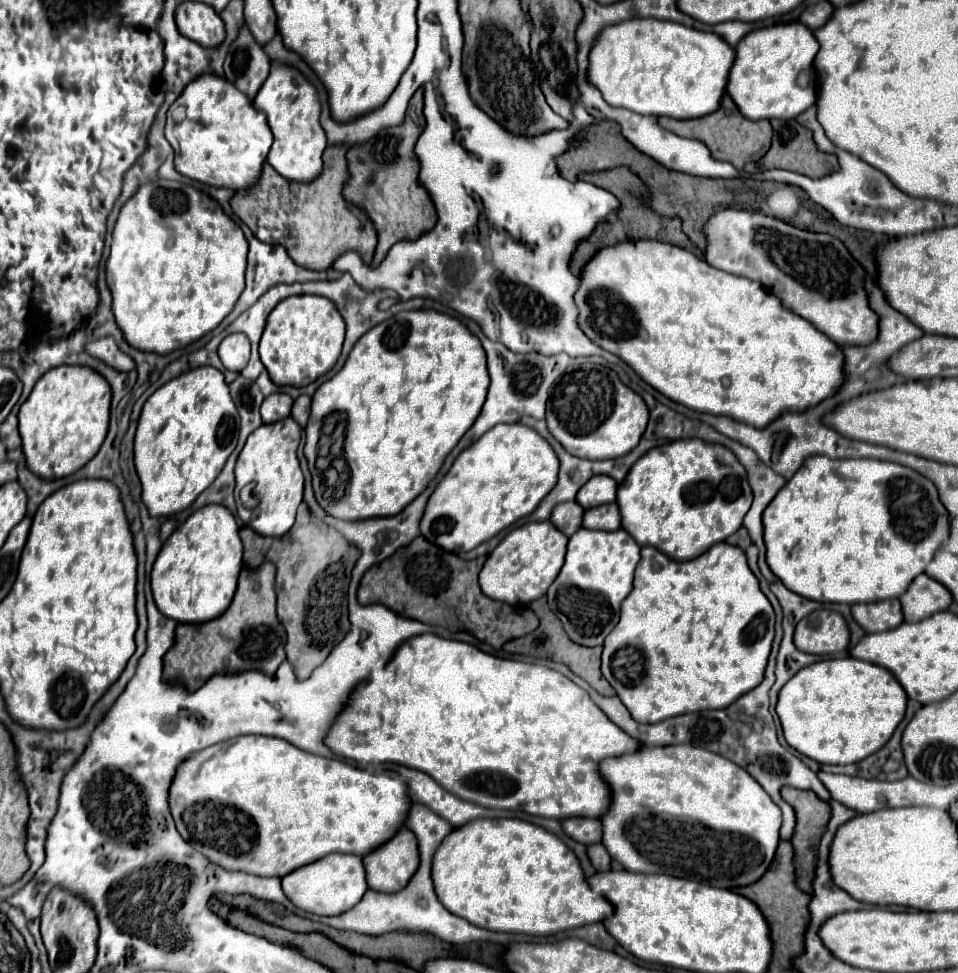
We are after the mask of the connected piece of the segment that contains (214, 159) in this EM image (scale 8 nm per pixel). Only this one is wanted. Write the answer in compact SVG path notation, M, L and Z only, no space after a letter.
M219 76L193 80L167 110L165 138L175 150L175 170L215 188L245 190L259 182L263 162L273 142L263 112L253 108L233 84Z

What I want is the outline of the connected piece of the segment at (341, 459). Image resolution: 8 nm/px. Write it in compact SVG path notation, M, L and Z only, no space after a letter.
M413 310L413 312L399 312L397 316L371 328L371 332L367 332L367 336L361 336L361 340L355 344L345 366L331 380L323 382L313 396L311 416L309 416L309 424L305 428L303 454L307 458L315 498L321 504L321 508L333 510L335 518L351 520L351 522L379 518L379 516L385 516L385 518L397 516L407 504L411 504L427 488L427 484L441 470L445 456L457 446L461 436L473 426L473 422L479 416L481 406L485 402L487 388L489 388L489 374L487 374L487 366L485 366L485 352L483 352L479 340L475 336L471 336L457 318L435 312L435 310Z

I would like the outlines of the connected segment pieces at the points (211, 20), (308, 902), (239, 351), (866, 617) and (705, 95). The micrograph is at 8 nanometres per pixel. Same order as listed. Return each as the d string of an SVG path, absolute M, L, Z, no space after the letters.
M179 4L175 20L179 24L179 32L197 44L203 44L203 48L217 48L225 40L225 24L207 4Z
M331 854L315 864L307 864L297 868L295 872L283 878L283 892L285 896L303 912L317 914L317 916L339 916L349 912L355 904L359 904L369 890L365 864L359 856L343 856Z
M243 334L227 336L219 346L219 358L223 366L231 372L241 372L249 362L249 340Z
M883 600L879 604L853 604L855 622L867 632L885 632L903 624L903 612L899 600Z
M635 18L603 28L595 48L591 48L591 82L603 92L605 102L611 106L677 120L701 118L713 114L721 106L733 60L735 48L713 32L699 32L677 22L661 22L655 18Z

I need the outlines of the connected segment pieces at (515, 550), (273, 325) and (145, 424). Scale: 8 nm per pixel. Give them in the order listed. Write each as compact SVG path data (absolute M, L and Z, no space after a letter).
M527 522L511 530L483 564L479 574L483 594L511 606L525 606L545 596L563 566L567 540L551 522Z
M293 296L279 302L267 318L259 356L273 384L301 388L315 382L335 366L343 338L345 322L331 300L323 296Z
M195 368L155 390L141 410L135 432L135 470L141 480L141 500L145 502L149 516L173 516L189 508L225 466L225 460L237 446L237 434L237 408L219 370Z

